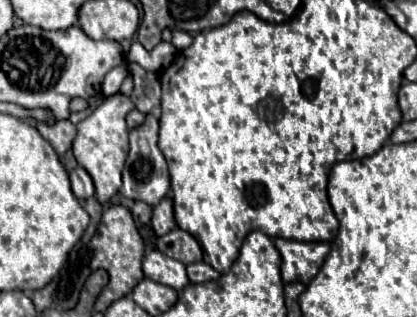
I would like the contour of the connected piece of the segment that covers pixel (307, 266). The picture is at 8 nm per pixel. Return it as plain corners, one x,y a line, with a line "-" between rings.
277,238
275,248
281,254
281,278
283,282
309,284
323,266
331,244
327,242
297,242

